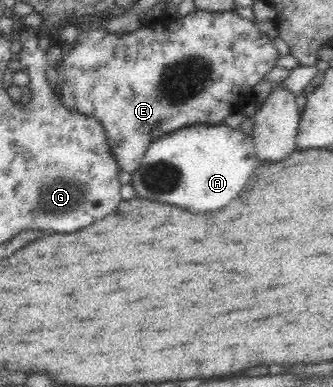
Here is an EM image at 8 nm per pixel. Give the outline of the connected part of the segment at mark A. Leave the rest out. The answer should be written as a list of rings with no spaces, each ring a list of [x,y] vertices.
[[[197,124],[165,134],[149,144],[143,160],[131,174],[138,198],[173,204],[189,212],[207,212],[227,206],[245,186],[259,159],[253,137],[220,124]]]

